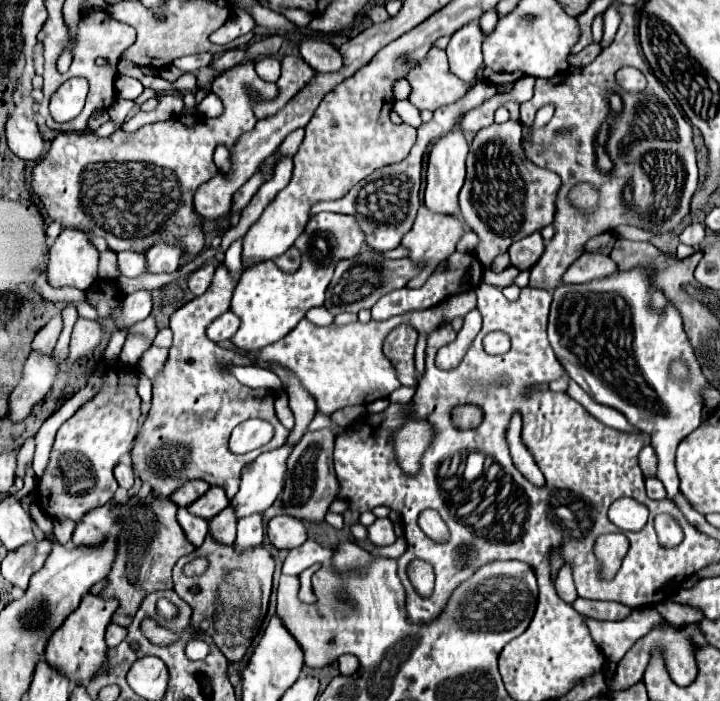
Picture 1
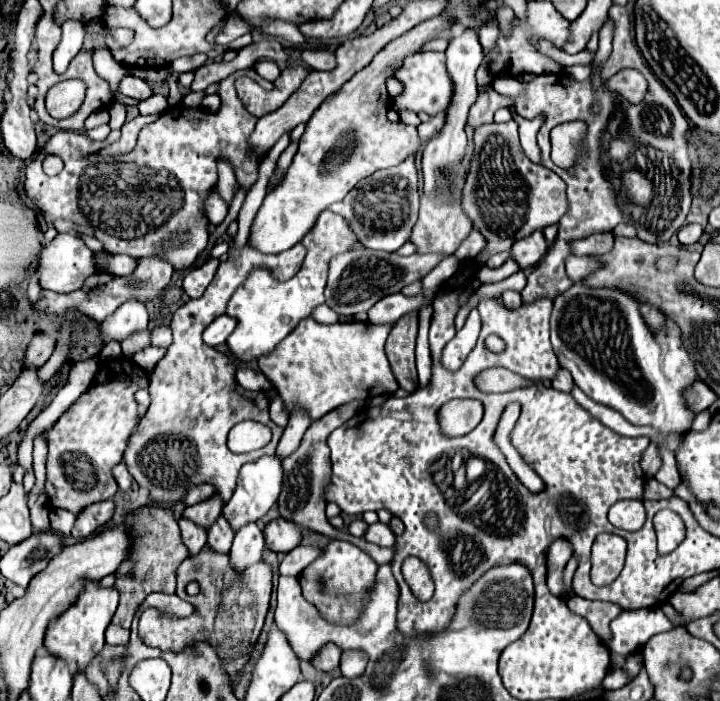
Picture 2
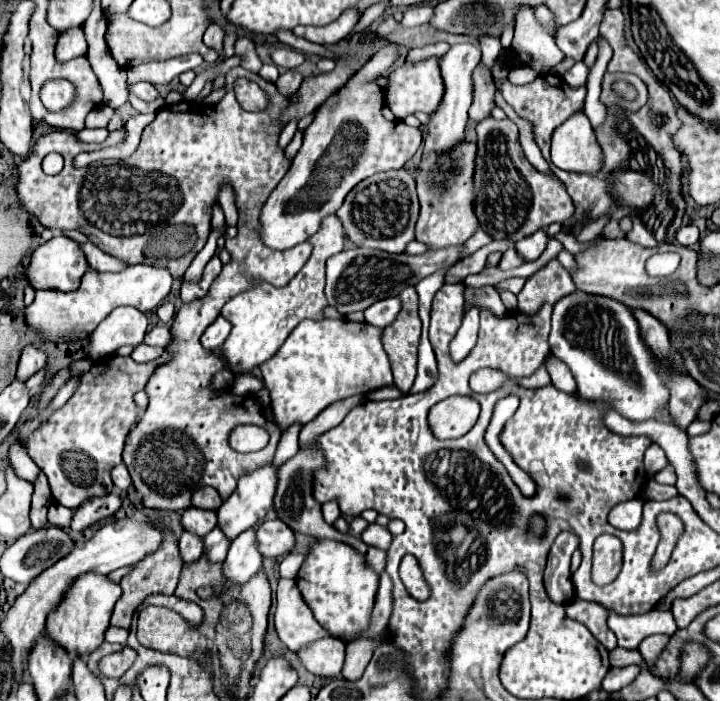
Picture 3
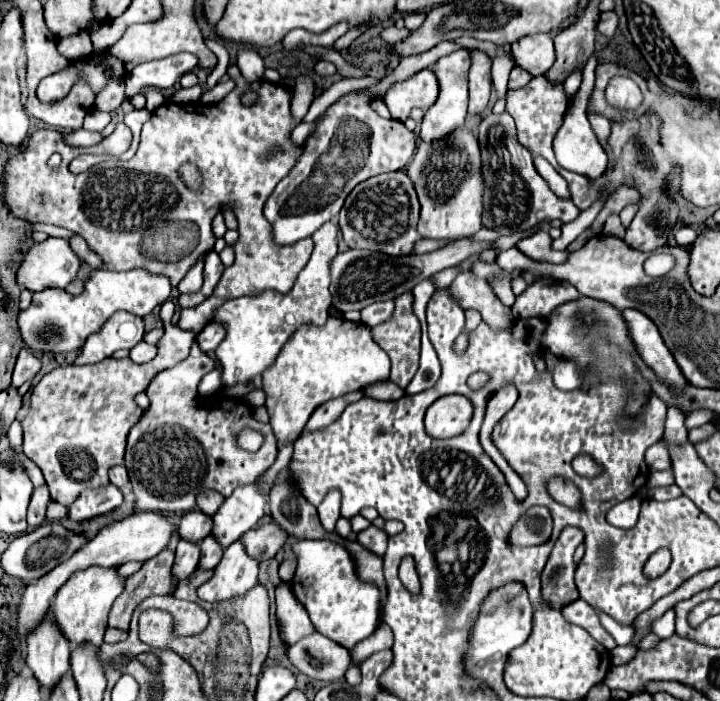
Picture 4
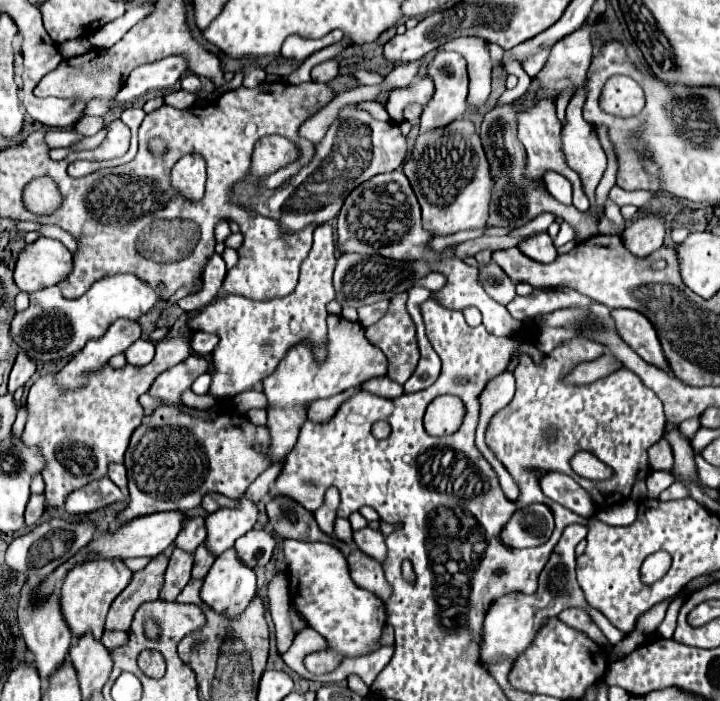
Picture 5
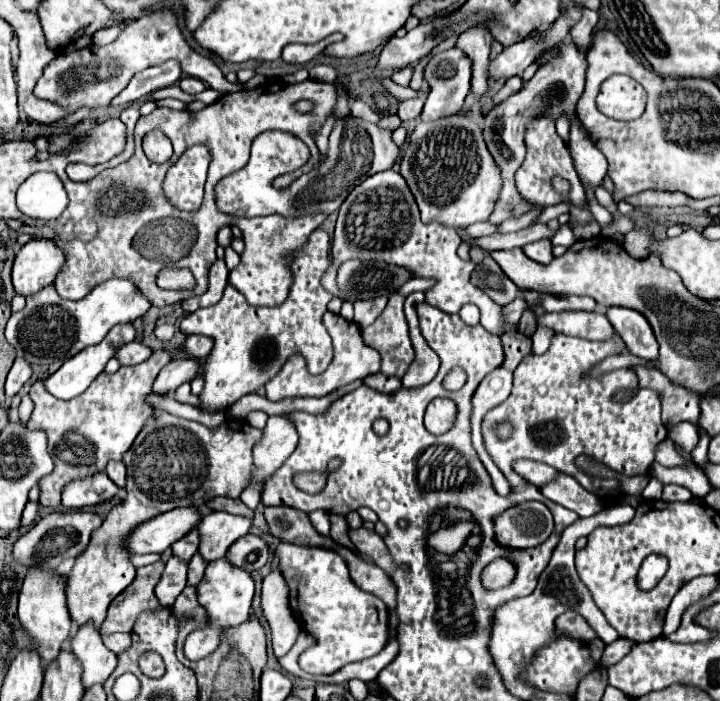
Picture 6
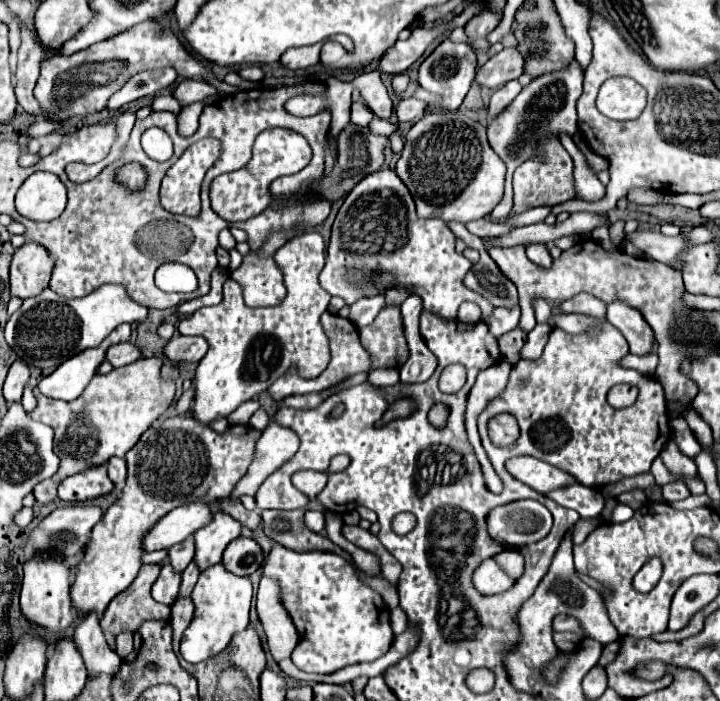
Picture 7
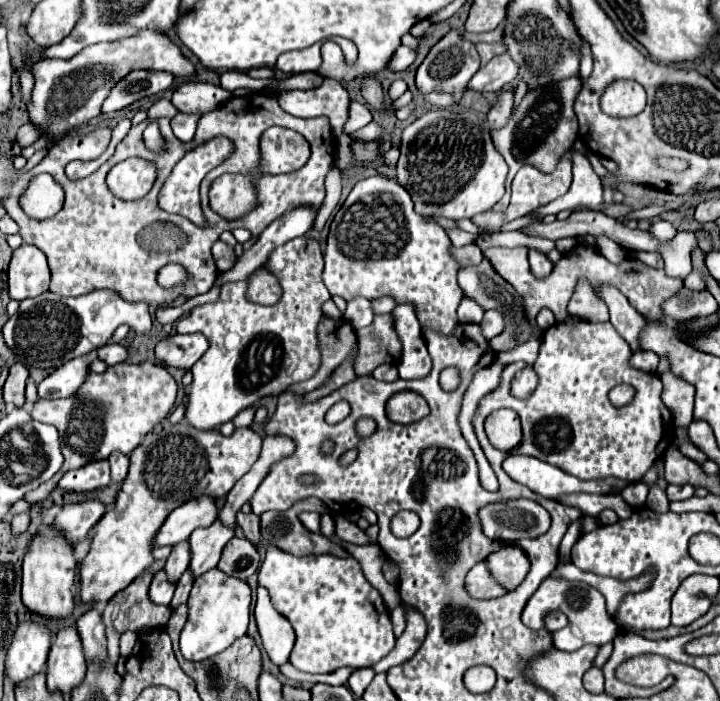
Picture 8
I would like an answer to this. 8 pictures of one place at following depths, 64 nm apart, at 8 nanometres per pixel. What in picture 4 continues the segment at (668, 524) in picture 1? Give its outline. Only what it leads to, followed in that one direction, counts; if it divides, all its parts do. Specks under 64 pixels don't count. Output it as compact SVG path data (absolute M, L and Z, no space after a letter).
M660 548L658 552L654 552L646 564L644 564L644 576L646 578L658 578L662 576L670 566L670 550L666 548Z

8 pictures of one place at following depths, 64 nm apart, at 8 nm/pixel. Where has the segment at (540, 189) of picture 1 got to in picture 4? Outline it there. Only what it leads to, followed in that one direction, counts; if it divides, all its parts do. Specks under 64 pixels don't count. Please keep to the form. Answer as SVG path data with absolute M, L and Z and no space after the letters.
M508 112L488 114L480 124L480 150L484 164L484 226L498 230L500 234L524 232L536 226L540 220L556 220L572 222L578 218L580 210L572 200L558 198L546 184L546 180L536 172L532 160L528 158L528 150L516 140L516 126Z

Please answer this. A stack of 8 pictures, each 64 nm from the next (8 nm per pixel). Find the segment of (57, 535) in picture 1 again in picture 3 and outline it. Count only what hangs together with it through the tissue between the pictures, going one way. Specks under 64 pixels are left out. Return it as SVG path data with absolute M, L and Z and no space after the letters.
M52 504L48 508L48 522L52 526L58 526L58 528L68 528L70 526L70 520L72 520L72 510L66 508L66 506L60 506L60 504Z

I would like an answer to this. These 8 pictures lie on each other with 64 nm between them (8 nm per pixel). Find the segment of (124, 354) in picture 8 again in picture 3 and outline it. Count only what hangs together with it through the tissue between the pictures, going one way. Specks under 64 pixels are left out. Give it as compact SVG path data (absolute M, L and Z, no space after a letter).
M140 344L132 350L132 360L134 362L150 362L150 360L156 360L158 356L162 354L162 348L154 348L154 346L148 346L148 344Z

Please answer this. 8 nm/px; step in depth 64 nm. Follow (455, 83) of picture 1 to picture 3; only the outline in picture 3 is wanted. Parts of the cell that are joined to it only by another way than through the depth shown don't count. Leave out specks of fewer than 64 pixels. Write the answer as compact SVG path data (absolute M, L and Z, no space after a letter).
M430 58L430 60L420 62L416 66L404 64L402 68L394 70L388 76L388 88L384 90L384 102L398 120L404 120L406 116L410 116L418 110L422 110L426 114L434 112L434 108L440 104L442 96L444 96L444 82L442 82L442 76L440 76L438 58Z

